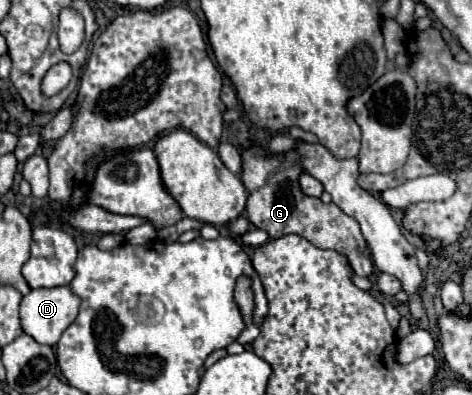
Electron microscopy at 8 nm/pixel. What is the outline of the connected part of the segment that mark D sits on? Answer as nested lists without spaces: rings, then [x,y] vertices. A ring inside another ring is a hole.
[[[67,286],[31,290],[27,296],[23,296],[21,308],[19,308],[23,332],[29,334],[35,342],[47,344],[47,346],[53,346],[59,342],[61,334],[73,324],[77,314],[79,314],[79,298],[73,296],[73,292]]]

